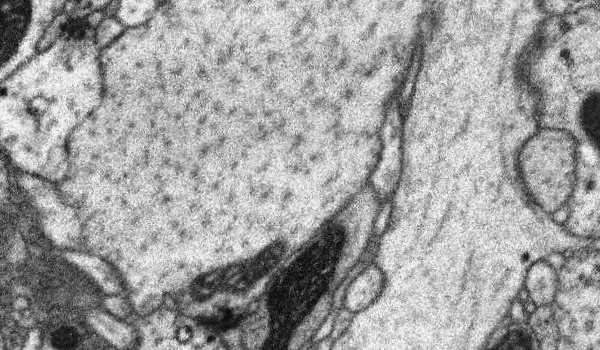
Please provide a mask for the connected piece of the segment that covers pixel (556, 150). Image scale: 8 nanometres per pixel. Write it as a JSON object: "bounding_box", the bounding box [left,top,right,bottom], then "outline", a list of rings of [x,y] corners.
{"bounding_box":[518,129,576,214],"outline":[[[545,129],[532,136],[518,152],[520,178],[528,196],[548,214],[560,209],[572,196],[576,184],[576,158],[574,158],[574,140],[568,132],[558,129]]]}

